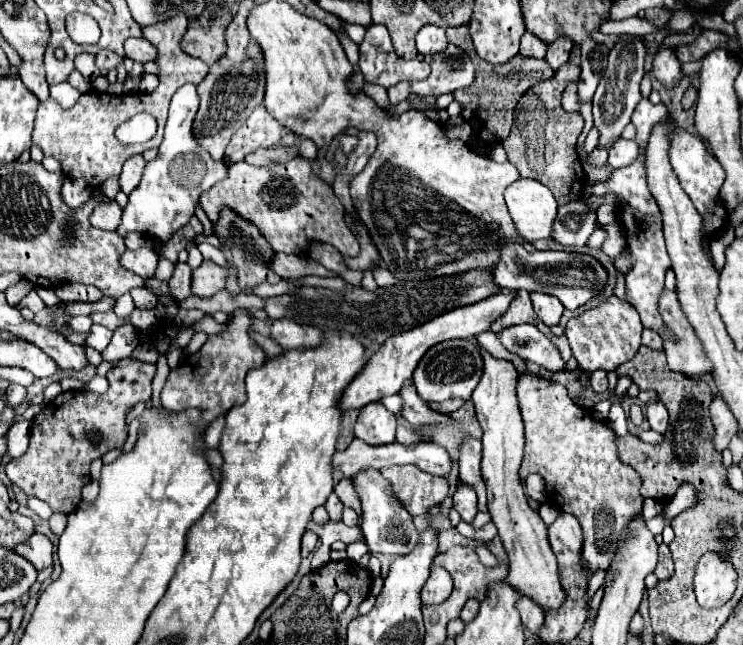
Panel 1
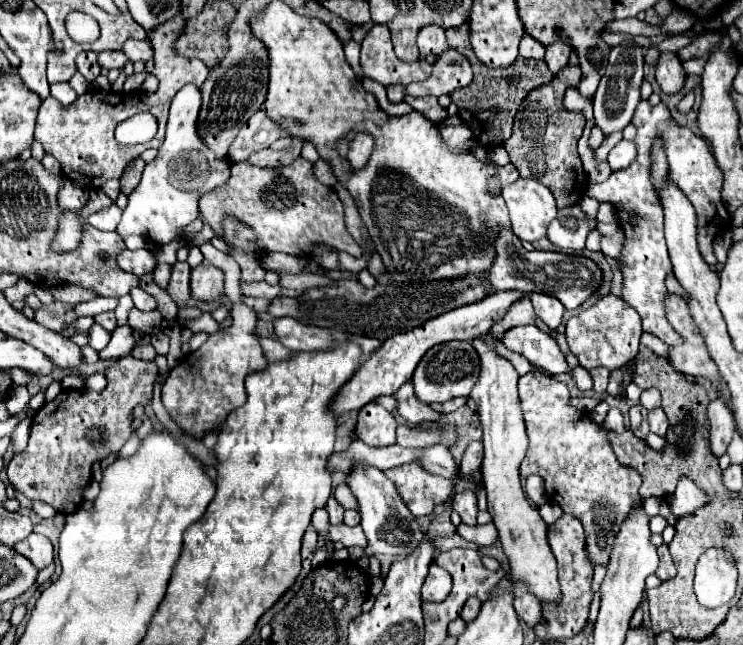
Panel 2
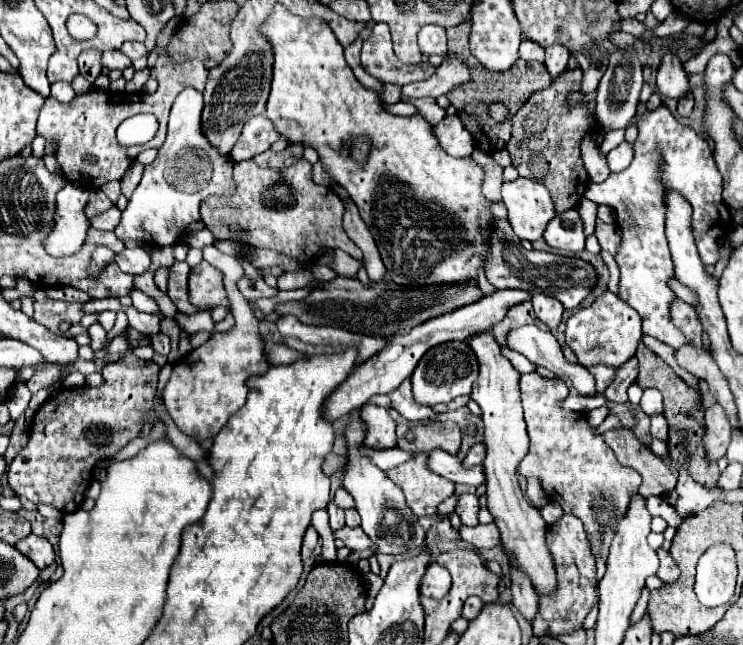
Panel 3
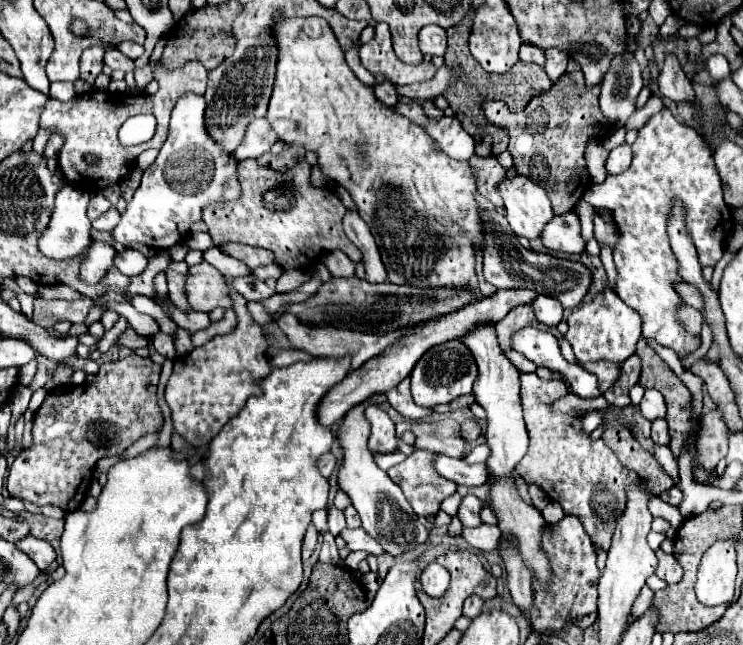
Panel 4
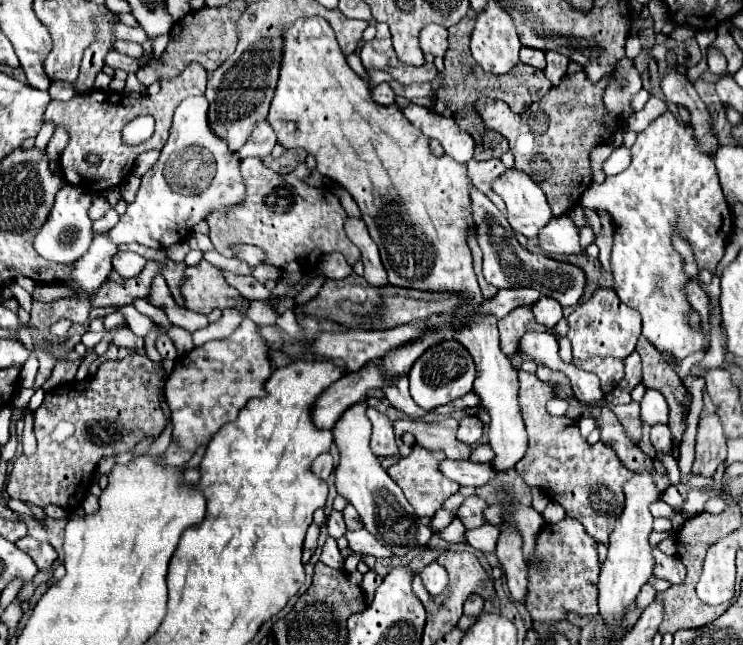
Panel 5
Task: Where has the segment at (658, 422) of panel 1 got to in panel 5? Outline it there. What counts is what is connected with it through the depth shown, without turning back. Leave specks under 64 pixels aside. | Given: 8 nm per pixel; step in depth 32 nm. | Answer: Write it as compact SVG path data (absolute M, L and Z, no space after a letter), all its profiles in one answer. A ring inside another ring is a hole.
M656 424L650 430L650 442L656 450L656 454L670 454L672 452L672 434L670 428L664 424Z

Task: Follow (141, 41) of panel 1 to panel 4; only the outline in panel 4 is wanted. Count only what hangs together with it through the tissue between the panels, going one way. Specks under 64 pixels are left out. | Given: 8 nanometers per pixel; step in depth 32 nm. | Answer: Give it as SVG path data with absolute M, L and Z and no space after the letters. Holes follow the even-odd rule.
M120 42L118 50L122 54L126 54L128 58L132 58L132 60L136 60L136 58L140 58L144 54L144 48L140 44L136 44L136 42Z

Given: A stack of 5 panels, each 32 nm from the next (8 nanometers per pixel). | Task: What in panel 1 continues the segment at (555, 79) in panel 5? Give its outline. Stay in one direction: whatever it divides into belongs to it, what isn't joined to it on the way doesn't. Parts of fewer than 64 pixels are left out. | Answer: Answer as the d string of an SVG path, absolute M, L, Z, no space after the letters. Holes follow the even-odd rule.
M558 38L556 42L548 44L548 52L546 52L546 62L550 64L550 68L556 72L562 64L568 62L568 56L570 56L570 50L572 50L572 42L570 38Z

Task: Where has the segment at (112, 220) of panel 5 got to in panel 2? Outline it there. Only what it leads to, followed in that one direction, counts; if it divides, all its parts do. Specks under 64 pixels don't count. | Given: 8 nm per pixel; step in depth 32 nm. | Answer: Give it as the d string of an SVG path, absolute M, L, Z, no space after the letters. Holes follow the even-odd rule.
M112 204L110 208L92 214L92 216L88 218L88 222L90 222L94 228L100 228L100 230L114 230L114 228L118 226L118 222L120 222L120 214L122 214L122 210L120 210L116 204Z

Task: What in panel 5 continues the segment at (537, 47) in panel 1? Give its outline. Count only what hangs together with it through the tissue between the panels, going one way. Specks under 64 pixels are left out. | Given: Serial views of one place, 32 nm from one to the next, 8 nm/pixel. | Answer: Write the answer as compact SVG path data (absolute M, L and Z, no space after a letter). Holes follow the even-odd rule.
M522 48L522 52L520 52L520 60L522 60L524 64L534 66L534 68L540 68L540 70L544 70L544 68L546 68L544 52L534 50L534 48Z

